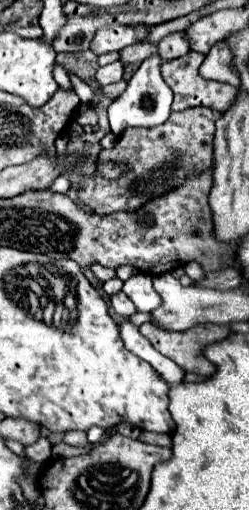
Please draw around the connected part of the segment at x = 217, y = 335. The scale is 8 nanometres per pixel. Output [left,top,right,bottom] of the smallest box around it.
[140,322,230,378]

